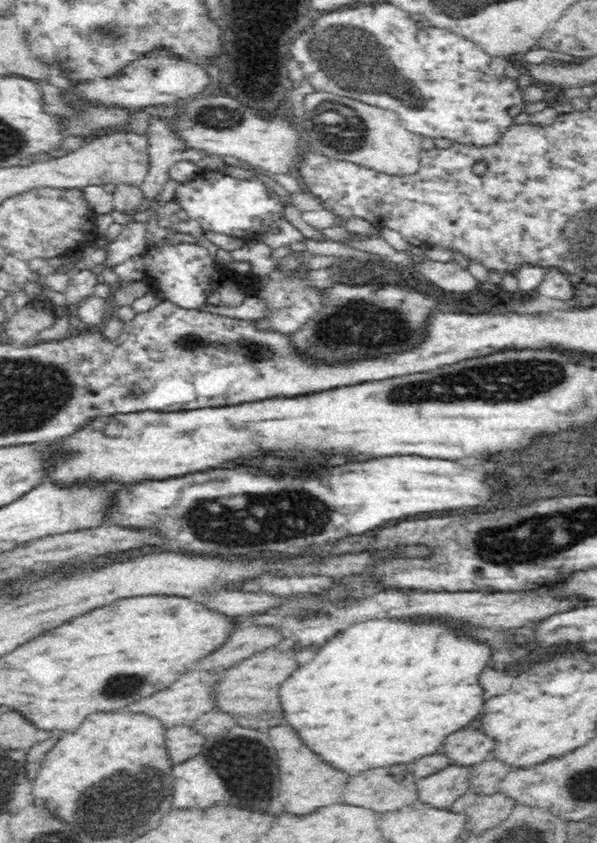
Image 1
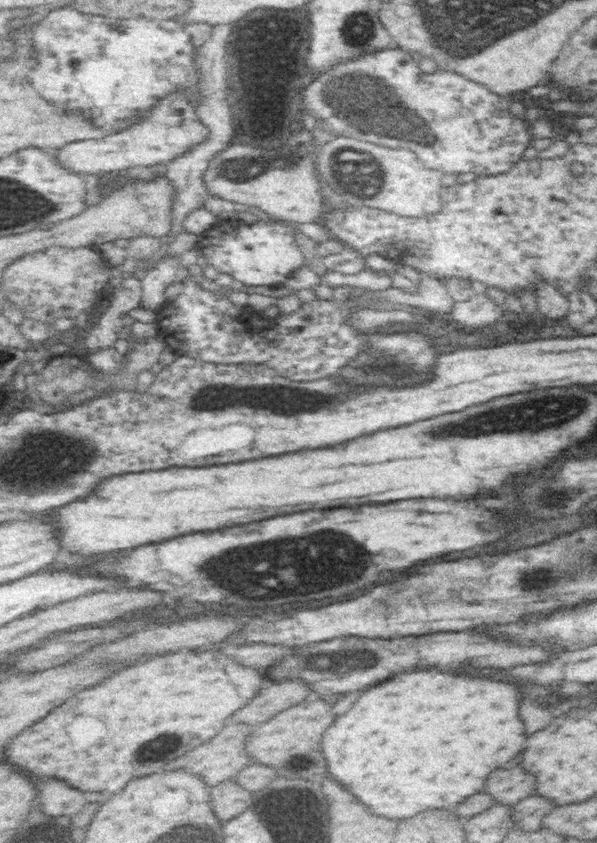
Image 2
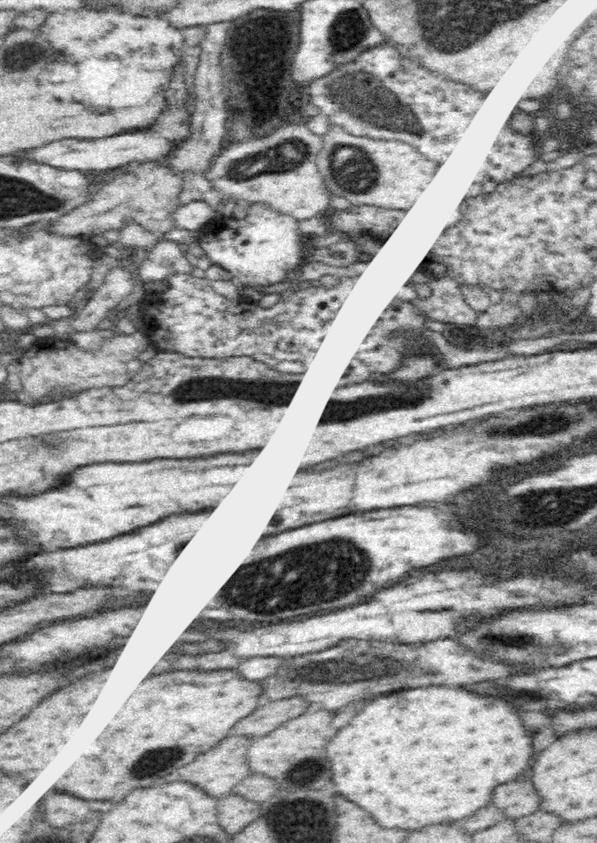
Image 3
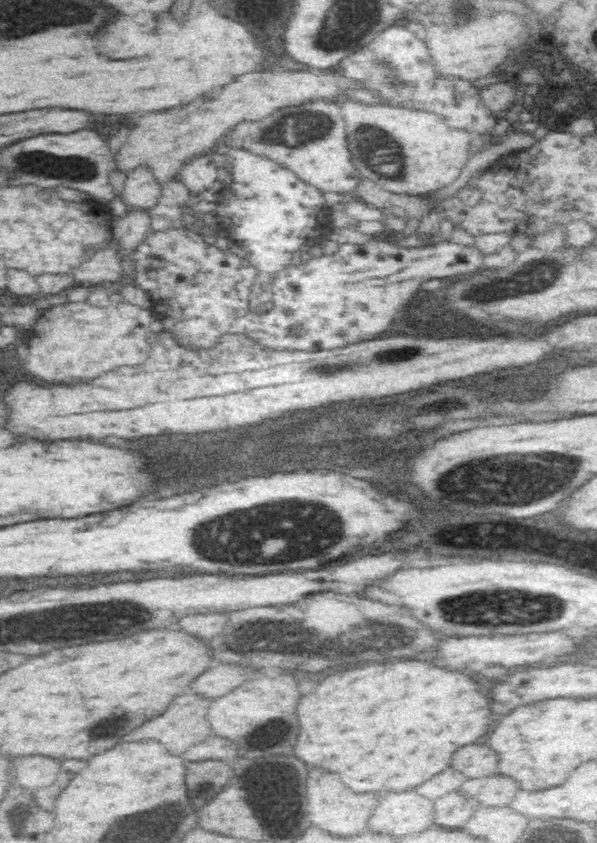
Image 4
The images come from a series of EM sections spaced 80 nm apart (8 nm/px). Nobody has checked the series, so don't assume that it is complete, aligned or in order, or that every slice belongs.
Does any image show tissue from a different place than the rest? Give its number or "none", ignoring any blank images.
none

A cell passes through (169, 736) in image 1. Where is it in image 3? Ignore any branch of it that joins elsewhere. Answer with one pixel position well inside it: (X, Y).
(234, 816)

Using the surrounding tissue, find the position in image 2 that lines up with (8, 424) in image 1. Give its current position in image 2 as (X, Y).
(38, 486)

